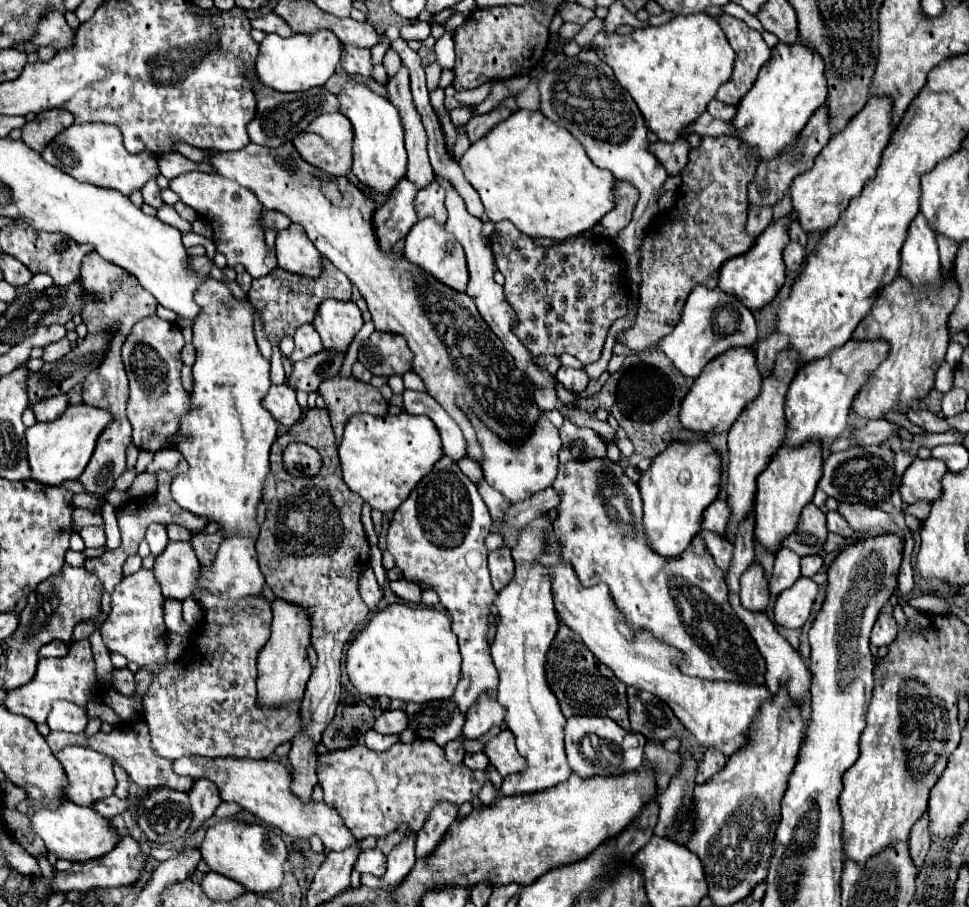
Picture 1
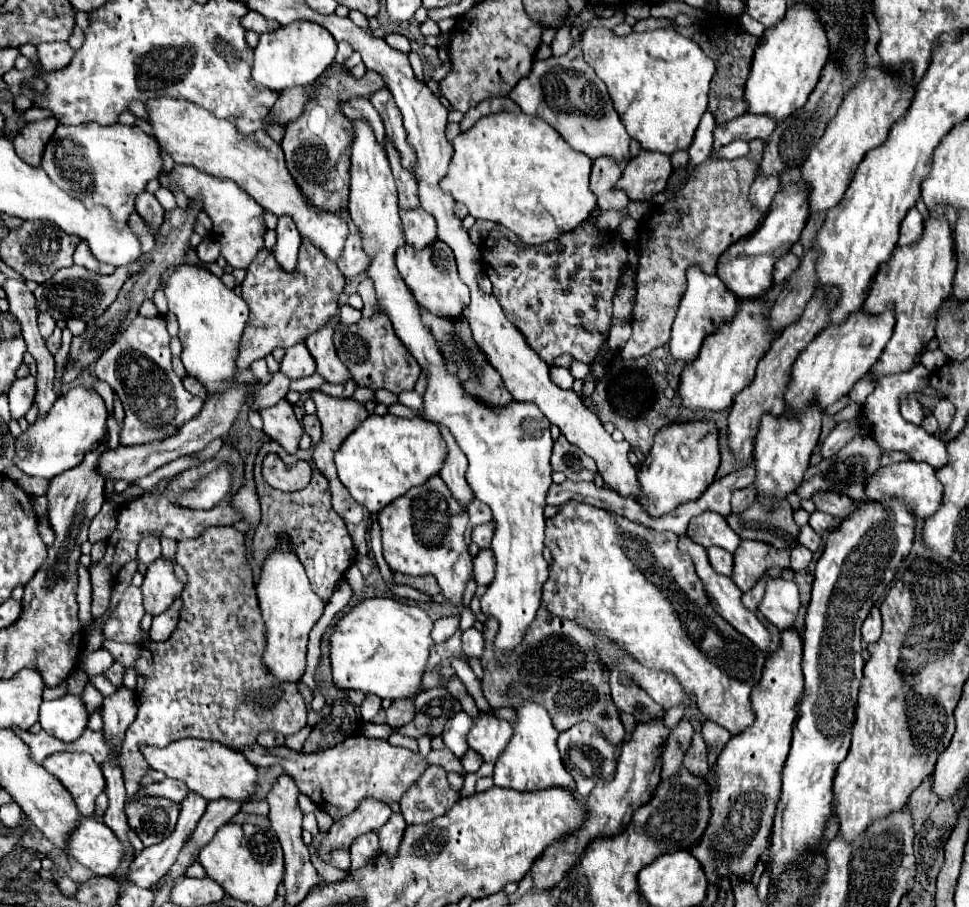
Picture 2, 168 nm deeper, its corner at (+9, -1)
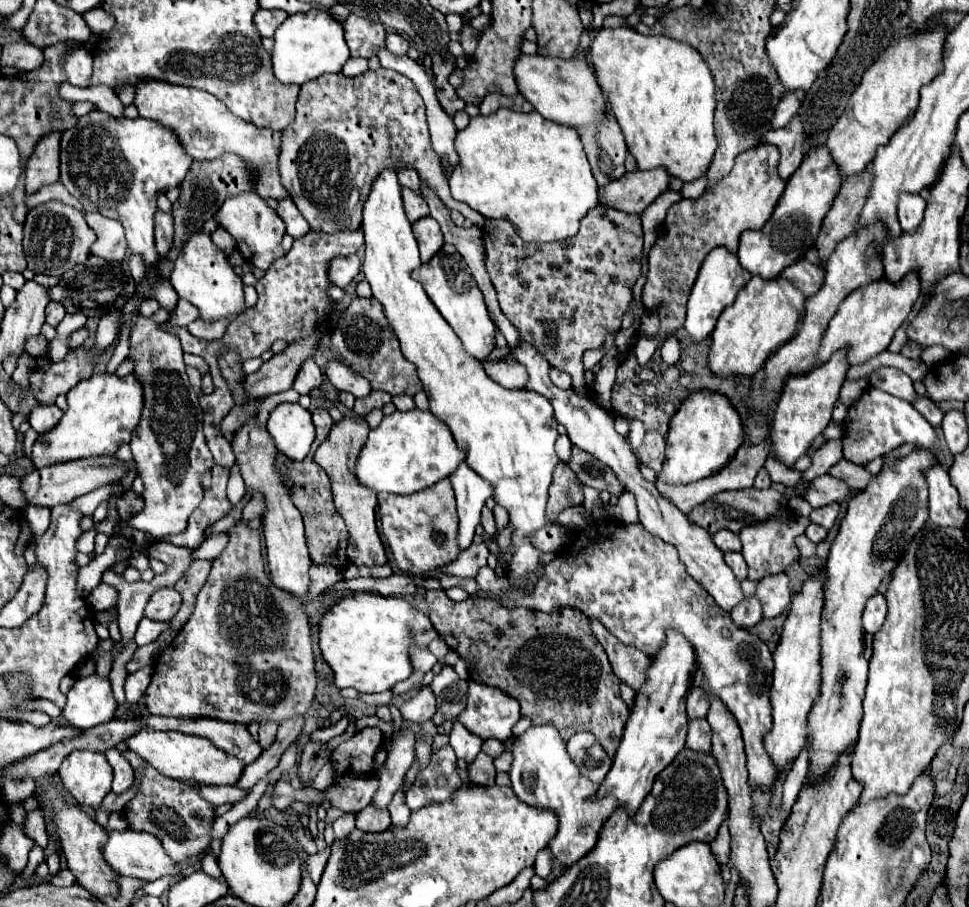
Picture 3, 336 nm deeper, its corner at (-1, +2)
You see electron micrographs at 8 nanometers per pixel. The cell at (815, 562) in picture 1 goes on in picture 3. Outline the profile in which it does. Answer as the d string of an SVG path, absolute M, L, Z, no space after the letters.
M800 535L800 539L796 539L796 547L802 557L812 557L816 553L816 545L806 535Z

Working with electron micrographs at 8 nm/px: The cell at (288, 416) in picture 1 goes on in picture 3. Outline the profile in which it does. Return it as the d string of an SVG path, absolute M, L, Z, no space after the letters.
M280 403L270 413L268 431L278 445L278 451L294 461L302 461L314 441L310 411L298 403Z

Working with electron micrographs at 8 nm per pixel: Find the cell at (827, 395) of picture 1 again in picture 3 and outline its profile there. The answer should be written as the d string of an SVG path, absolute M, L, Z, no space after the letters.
M906 275L904 283L896 283L896 287L892 287L892 283L884 283L884 279L880 279L880 281L872 281L864 287L858 287L856 291L852 291L840 303L836 315L828 323L826 335L824 335L820 351L818 351L820 363L826 363L830 359L830 355L836 353L838 349L848 351L850 365L860 365L860 363L868 361L870 357L882 353L890 345L894 331L902 325L902 321L906 321L916 299L920 297L918 289L920 289L920 279L916 279L916 275Z

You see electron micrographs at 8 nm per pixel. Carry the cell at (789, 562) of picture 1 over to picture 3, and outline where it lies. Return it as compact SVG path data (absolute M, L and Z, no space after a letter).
M756 597L744 599L744 603L738 603L738 605L730 611L730 617L732 617L732 621L734 621L738 627L752 629L752 627L762 619L762 609L760 609L758 599L756 599Z

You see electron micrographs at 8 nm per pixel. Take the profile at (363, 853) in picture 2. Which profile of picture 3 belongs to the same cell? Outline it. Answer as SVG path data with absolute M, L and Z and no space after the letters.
M366 805L360 813L356 813L356 827L366 833L380 833L390 827L388 811L380 811L380 807Z

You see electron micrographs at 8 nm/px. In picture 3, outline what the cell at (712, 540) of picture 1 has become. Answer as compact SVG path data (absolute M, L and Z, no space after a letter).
M726 553L726 555L724 555L724 559L726 559L728 567L734 571L736 579L744 581L744 579L746 579L746 575L748 575L748 569L746 569L746 561L744 561L742 553Z

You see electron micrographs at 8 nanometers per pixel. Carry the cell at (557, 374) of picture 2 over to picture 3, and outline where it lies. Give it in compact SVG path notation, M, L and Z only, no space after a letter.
M550 369L550 379L552 379L552 383L556 385L556 387L560 387L560 389L570 389L572 387L572 377L568 375L568 373L564 373L564 371L560 371L560 369Z

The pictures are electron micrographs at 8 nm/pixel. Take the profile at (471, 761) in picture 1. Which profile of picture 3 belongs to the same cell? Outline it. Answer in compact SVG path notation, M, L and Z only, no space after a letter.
M486 739L482 745L482 751L488 753L492 759L496 759L504 751L504 743L500 743L498 739Z

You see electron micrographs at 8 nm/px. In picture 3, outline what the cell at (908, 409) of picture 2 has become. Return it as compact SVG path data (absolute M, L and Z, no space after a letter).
M880 367L880 369L872 371L870 373L870 385L878 387L886 393L892 393L900 399L906 399L910 403L916 397L916 391L912 387L912 379L894 367Z

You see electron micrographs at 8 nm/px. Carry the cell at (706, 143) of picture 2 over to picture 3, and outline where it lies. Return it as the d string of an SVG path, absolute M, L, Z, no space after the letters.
M666 191L666 193L662 193L644 213L642 213L642 228L643 228L643 257L642 257L642 270L641 273L644 275L648 272L648 253L654 245L654 241L656 241L656 229L658 229L658 225L662 225L664 223L664 217L666 217L666 211L668 211L668 207L672 205L672 203L676 203L676 201L680 201L682 197L680 197L680 193L676 193L676 191Z

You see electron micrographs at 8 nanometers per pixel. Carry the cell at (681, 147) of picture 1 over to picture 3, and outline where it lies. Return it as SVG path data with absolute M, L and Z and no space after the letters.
M650 169L650 171L632 171L612 183L600 187L600 203L616 207L624 213L642 213L658 195L668 189L668 173L666 169Z

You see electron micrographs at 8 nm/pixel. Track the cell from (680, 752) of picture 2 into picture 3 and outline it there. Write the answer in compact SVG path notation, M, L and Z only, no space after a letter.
M692 687L688 693L688 717L706 717L710 707L710 695L702 687Z

